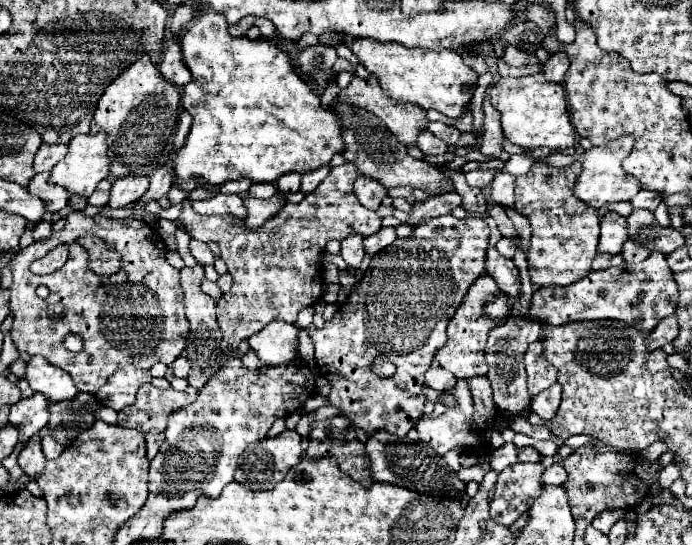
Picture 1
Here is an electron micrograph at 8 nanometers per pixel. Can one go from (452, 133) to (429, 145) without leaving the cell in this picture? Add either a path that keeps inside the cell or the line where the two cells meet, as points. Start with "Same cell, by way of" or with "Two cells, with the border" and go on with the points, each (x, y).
Two cells, with the border (427, 130), (430, 131), (430, 133), (433, 133), (436, 137), (438, 137), (438, 139), (442, 139), (442, 141), (447, 141), (449, 146)

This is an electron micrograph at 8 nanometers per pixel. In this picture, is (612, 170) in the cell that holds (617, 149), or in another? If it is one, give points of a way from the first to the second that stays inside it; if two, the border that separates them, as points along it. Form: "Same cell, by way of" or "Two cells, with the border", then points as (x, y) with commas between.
Same cell, by way of (612, 160)

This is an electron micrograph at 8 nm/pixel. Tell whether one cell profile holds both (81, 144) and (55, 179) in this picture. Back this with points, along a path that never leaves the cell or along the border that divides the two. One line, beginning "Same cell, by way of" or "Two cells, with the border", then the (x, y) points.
Same cell, by way of (62, 174)

